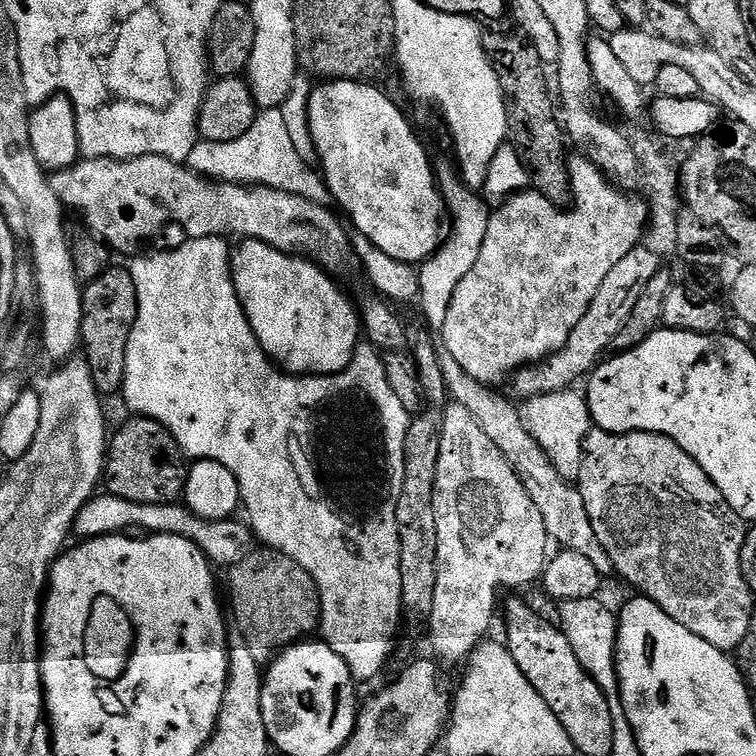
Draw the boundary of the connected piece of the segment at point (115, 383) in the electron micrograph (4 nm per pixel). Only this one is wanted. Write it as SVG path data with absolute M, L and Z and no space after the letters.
M116 266L109 267L97 280L87 281L83 293L79 347L82 349L82 359L90 366L94 386L101 397L108 398L115 392L117 395L124 387L126 346L130 342L130 330L134 330L138 294L131 271L127 267Z

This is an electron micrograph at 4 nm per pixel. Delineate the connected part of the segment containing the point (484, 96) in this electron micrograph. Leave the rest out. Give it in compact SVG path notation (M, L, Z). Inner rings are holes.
M402 10L396 12L395 63L400 63L400 72L404 75L404 84L416 100L425 100L440 111L448 132L452 135L452 144L456 147L456 160L460 163L460 176L476 190L483 189L494 154L508 140L508 119L504 95L498 82L488 53L484 51L482 31L471 16L452 16L448 12L420 10L417 16L411 16Z

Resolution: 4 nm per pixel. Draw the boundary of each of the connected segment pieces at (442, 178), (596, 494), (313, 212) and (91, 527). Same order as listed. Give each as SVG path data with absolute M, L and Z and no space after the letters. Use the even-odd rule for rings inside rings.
M441 167L438 172L438 183L450 213L450 235L429 260L419 265L420 280L416 277L417 269L413 265L398 262L381 252L373 251L372 256L364 260L368 280L381 292L377 292L381 297L391 298L393 301L408 300L420 292L420 308L425 316L423 319L427 327L432 330L443 329L446 310L450 310L450 298L454 298L454 290L458 290L458 282L462 282L462 278L466 278L466 274L474 270L474 262L478 262L478 254L482 254L482 242L486 242L486 226L490 215L489 205L479 195L476 197L456 177L454 169Z
M593 430L584 440L584 457L580 463L578 487L582 494L582 502L586 502L586 514L590 514L590 526L594 526L594 538L598 538L602 550L610 558L615 575L617 577L620 575L630 587L637 588L635 591L639 595L646 597L647 600L653 600L661 610L670 614L670 618L674 618L674 622L682 622L686 630L710 642L710 646L729 654L735 653L742 638L746 638L746 630L750 630L750 618L754 614L754 608L752 608L754 593L750 590L750 586L746 586L746 578L742 578L742 562L740 561L744 539L748 536L748 528L746 521L732 509L730 502L722 498L718 486L710 482L706 470L702 470L702 466L698 466L698 462L694 462L694 458L690 458L690 454L686 454L686 450L682 450L682 446L678 446L678 442L674 442L669 436L653 432L617 434Z
M139 156L133 160L89 160L87 158L81 159L79 162L72 165L70 168L57 171L51 177L52 189L54 194L58 194L61 204L65 209L77 212L82 219L88 223L87 231L91 233L97 240L103 240L108 245L113 253L128 252L131 248L139 246L143 240L148 240L156 231L159 230L163 224L177 224L182 231L191 239L206 238L207 236L219 236L221 238L233 238L232 236L240 236L244 240L261 240L264 244L268 244L271 248L277 248L279 252L286 252L290 256L298 256L301 258L311 258L315 263L319 264L325 272L329 274L337 274L336 272L344 272L352 264L352 244L348 241L349 229L336 221L337 213L335 211L327 212L322 205L316 204L315 199L306 199L301 196L291 196L288 192L279 192L273 188L262 188L259 186L245 186L243 184L221 184L218 180L209 180L206 176L201 176L199 172L193 172L191 168L184 164L175 164L172 160L167 160L161 156Z
M97 494L92 497L91 500L88 501L87 504L84 505L84 509L79 512L76 516L76 522L74 525L74 532L75 535L80 535L80 538L95 538L98 536L114 536L117 534L122 534L124 531L126 531L128 526L135 526L139 525L142 526L143 529L147 530L147 532L154 536L180 536L183 538L183 540L189 540L190 542L194 542L198 547L200 547L201 550L203 550L204 555L208 557L209 561L217 569L224 568L223 570L230 570L233 566L235 566L238 562L242 562L242 558L246 558L249 556L250 553L254 550L254 533L249 527L247 523L241 522L239 524L238 521L236 521L236 518L211 518L212 520L203 520L200 516L195 516L194 513L191 512L188 508L183 508L183 503L177 502L175 504L139 504L138 502L126 502L126 498L118 498L117 496L109 496L107 494Z

